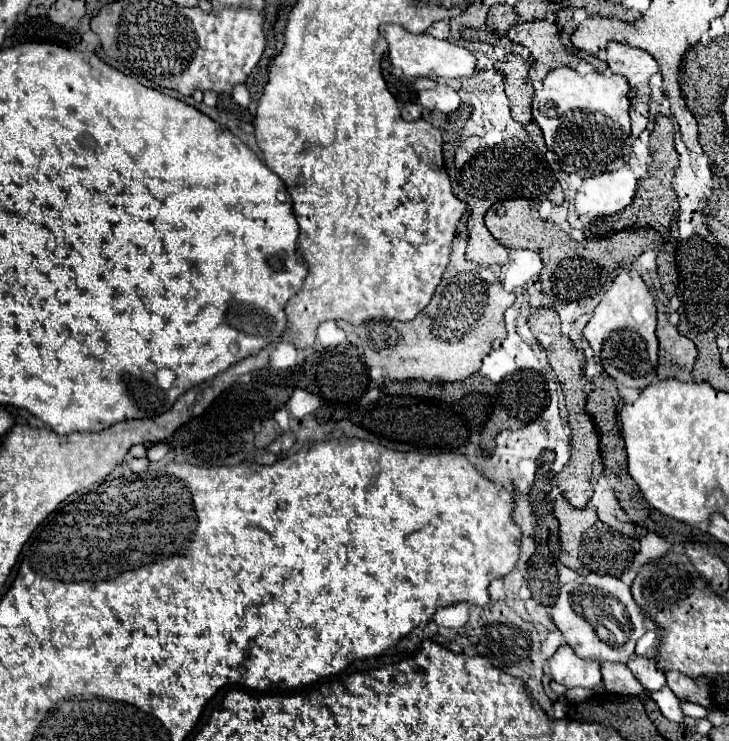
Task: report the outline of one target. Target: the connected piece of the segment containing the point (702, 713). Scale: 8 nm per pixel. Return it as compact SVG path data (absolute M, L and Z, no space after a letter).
M680 699L680 705L685 715L692 718L706 719L708 709L696 703L689 702L685 699Z

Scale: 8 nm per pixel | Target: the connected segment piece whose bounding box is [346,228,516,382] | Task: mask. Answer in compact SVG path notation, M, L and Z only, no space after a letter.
M460 228L458 234L452 242L452 252L450 252L450 262L444 270L442 282L438 284L434 296L430 302L436 302L436 314L428 314L428 310L432 310L432 306L428 304L420 318L424 318L424 322L418 322L418 316L410 322L394 322L394 320L368 320L360 326L350 326L346 324L346 336L348 340L364 350L364 360L366 364L372 366L380 366L388 372L390 380L410 380L410 378L420 378L426 382L456 382L456 380L464 380L470 374L478 372L482 356L486 356L490 352L490 346L496 338L506 338L506 330L504 330L504 320L502 314L508 306L514 304L516 296L512 292L506 292L502 288L502 284L498 282L498 278L494 276L494 272L490 268L482 268L476 266L472 262L466 260L464 256L466 246L460 246Z

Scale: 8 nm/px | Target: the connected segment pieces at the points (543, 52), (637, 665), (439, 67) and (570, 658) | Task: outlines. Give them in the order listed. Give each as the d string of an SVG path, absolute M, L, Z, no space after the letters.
M548 20L520 22L508 30L508 38L516 44L526 46L532 52L534 58L534 64L530 68L532 82L544 80L546 74L558 66L576 68L576 64L580 62L560 44L558 26Z
M634 656L626 662L626 666L630 668L630 672L634 674L634 678L650 692L654 690L660 690L664 684L666 684L666 678L664 678L664 672L658 670L656 662L652 658L640 658L640 656Z
M386 26L384 38L388 42L388 56L394 68L402 70L406 76L426 76L426 78L462 78L470 76L474 70L470 66L470 52L450 44L448 40L432 38L430 34L412 34L402 26Z
M564 644L560 646L554 656L548 660L552 678L566 686L566 688L588 688L596 690L602 684L602 674L600 674L600 664L592 660L582 660L574 654L574 650Z

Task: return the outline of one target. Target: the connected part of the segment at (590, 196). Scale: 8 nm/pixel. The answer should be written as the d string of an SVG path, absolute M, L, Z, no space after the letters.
M628 166L596 178L588 178L582 182L580 192L576 192L576 212L600 216L620 212L632 202L634 190L636 178Z

